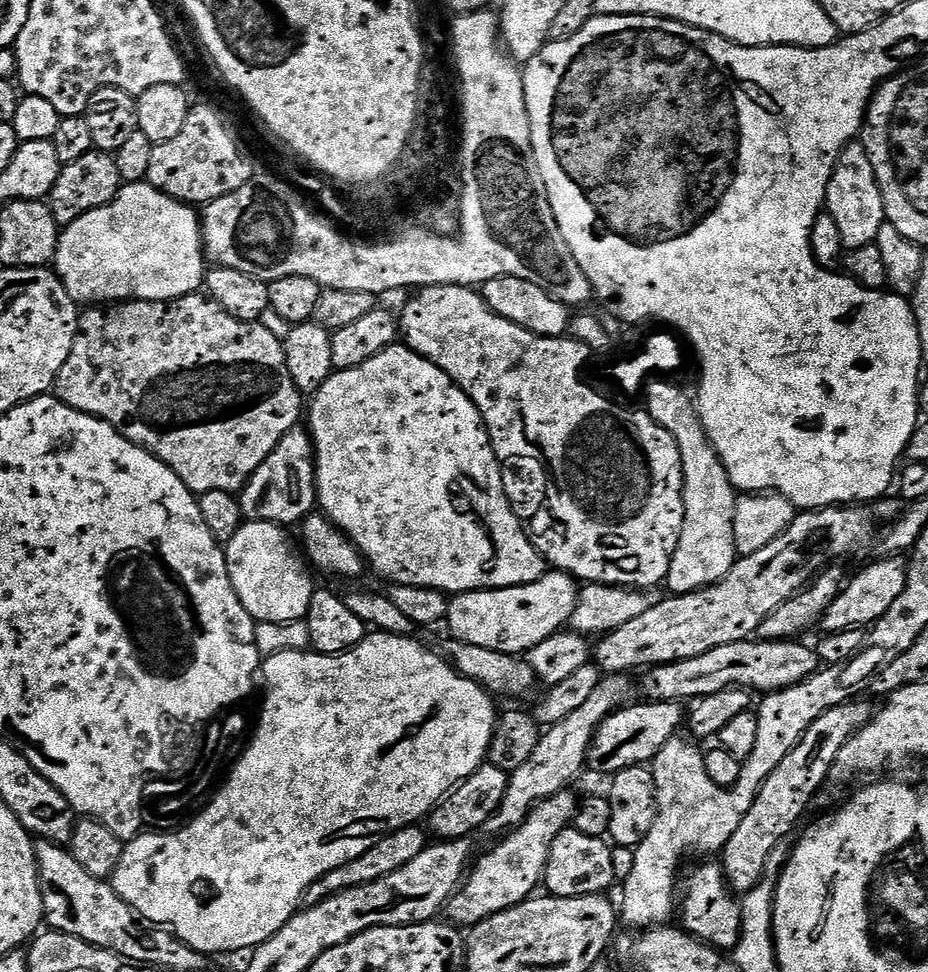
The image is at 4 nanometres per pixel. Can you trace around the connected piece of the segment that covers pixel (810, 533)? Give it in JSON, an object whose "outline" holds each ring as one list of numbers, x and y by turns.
{"outline":[[888,496,875,501,871,506,869,505,839,505,835,508,821,508,804,510,797,513,794,522,787,528,774,542,770,542,768,546,763,550,758,550,758,553,739,557,736,564,729,570,726,578,720,580,719,583,713,584,712,586,704,589,700,589,696,592,688,592,686,595,677,596,675,594,663,597,655,606,651,607,650,610,646,610,645,614,641,617,634,618,633,621,628,622,625,626,619,627,618,630,608,633,603,637,597,644,599,644,597,650,594,650,594,662,603,673,607,675,623,675,634,672,634,669,640,668,644,670,649,667,656,667,659,664,672,664,674,661,685,661,686,658,698,657,699,654,704,654,707,650,712,650,716,646,729,645,730,642,740,642,747,639,751,639,761,622,767,618,770,613,778,608,782,602,786,602,792,596,796,596,801,589,807,587,807,584,819,573,824,567,827,567,830,563,838,562,840,558,850,556,862,548,866,547,871,538,872,532,876,526,876,521,885,522,885,524,891,523,896,520,902,512,902,504,899,499]]}

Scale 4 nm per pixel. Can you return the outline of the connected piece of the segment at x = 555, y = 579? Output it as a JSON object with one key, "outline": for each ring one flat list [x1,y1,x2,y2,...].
{"outline":[[548,570,542,578,538,578,538,582,530,582,526,586,487,588,481,592,461,592,453,595,448,602,446,628,452,631,449,633,455,639,470,646,486,646,486,650,520,656,528,653,534,646,538,646,538,642,546,642,546,638,561,631,571,621,576,609,576,599,579,596,580,588,573,577,566,572]]}

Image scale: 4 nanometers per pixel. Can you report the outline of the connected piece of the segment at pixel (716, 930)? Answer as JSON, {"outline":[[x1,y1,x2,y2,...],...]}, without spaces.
{"outline":[[704,862,701,868,696,868,688,876,688,889,683,889,682,899,678,904,678,920,685,932,706,941,710,946,721,950,735,949,740,937,742,914,740,900,728,886,724,869,719,863]]}

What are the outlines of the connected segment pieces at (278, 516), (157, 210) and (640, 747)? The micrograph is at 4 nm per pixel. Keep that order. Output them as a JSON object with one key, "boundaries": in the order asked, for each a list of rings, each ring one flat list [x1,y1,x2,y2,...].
{"boundaries":[[[307,427,290,429,282,442,274,446,270,458,258,466,258,470,248,480,248,485,239,493,241,514,245,521,261,520,281,526,299,525,304,517,313,515,317,507,316,462,312,433]],[[150,183,124,184,106,206,82,214,82,218,61,231,54,271,66,286,70,298,80,306,107,306,126,300,177,300,199,293,206,284,201,217,195,207,170,198]],[[654,700,643,703,633,702,604,719,588,748,589,769,615,774,627,768,651,765,658,750,662,750,662,746,666,746,666,742,670,742,685,727,686,708,681,701]]]}

